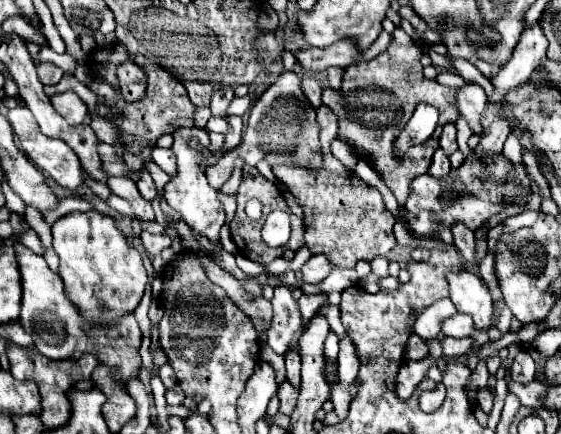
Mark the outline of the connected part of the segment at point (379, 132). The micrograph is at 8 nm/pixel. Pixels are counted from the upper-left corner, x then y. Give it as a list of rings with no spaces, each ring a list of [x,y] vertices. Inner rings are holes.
[[[398,27],[392,33],[390,47],[382,55],[378,55],[370,63],[358,63],[358,65],[352,65],[348,69],[348,83],[350,85],[366,85],[366,95],[360,99],[348,97],[348,109],[336,111],[342,117],[340,125],[338,125],[338,139],[346,141],[350,147],[362,149],[360,153],[362,155],[366,153],[362,159],[370,161],[374,171],[384,179],[384,183],[390,187],[390,191],[394,195],[408,191],[410,181],[430,167],[430,161],[432,161],[432,155],[436,151],[436,143],[438,143],[438,135],[440,135],[442,127],[446,123],[458,121],[458,111],[456,111],[456,103],[454,103],[456,101],[456,89],[444,87],[432,79],[426,79],[422,73],[420,57],[422,57],[422,51],[412,43],[412,37]],[[418,103],[434,105],[440,111],[438,127],[436,127],[436,131],[428,143],[418,145],[414,149],[408,149],[402,155],[404,161],[402,159],[396,161],[394,153],[392,153],[394,141],[398,137],[396,131],[404,129],[404,125],[412,117]]]

